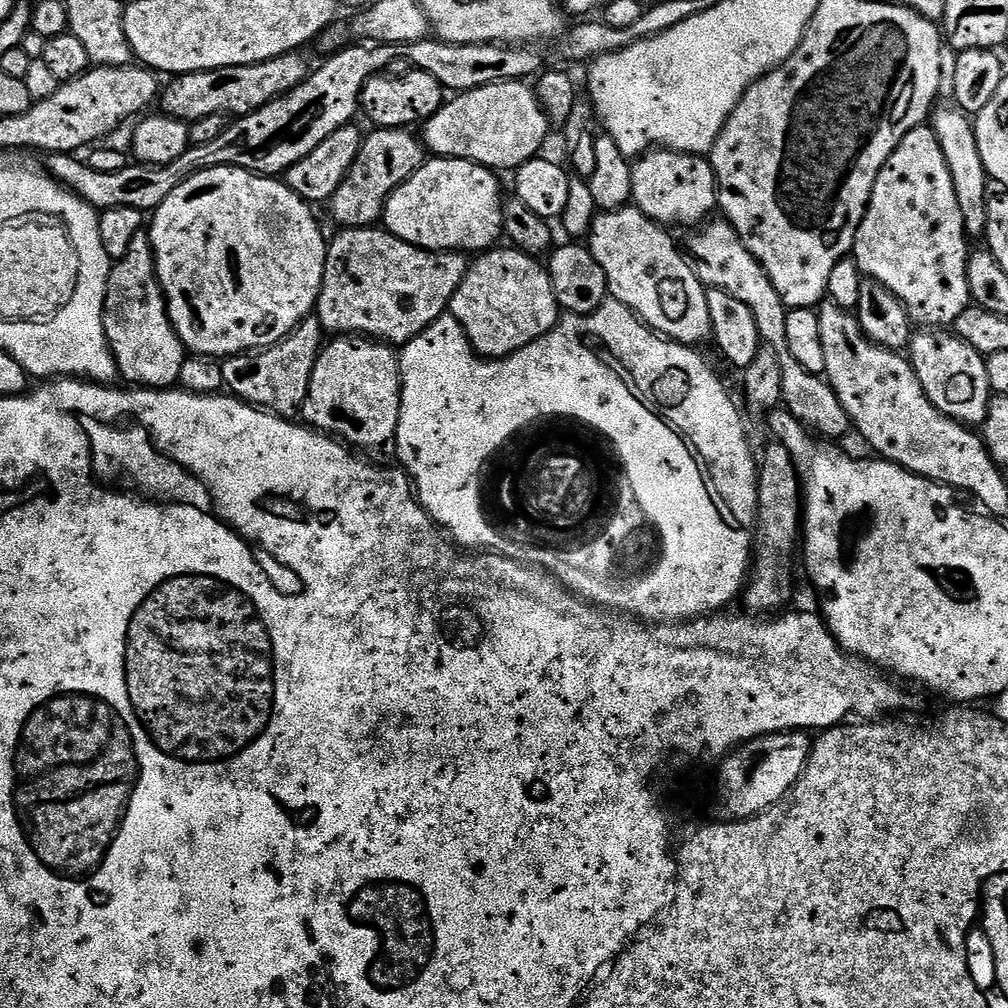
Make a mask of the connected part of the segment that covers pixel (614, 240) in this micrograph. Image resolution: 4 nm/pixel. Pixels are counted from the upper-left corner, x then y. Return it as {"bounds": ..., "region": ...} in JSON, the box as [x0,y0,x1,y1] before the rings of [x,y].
{"bounds":[586,206,712,346],"region":[[[635,206],[613,208],[592,221],[586,247],[606,272],[611,299],[626,305],[653,332],[678,344],[701,346],[712,340],[708,294],[689,257],[676,249],[668,232]]]}

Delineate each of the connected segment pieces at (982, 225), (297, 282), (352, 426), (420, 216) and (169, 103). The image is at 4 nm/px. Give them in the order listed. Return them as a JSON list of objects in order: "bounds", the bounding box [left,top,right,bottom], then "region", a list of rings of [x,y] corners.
[{"bounds":[930,106,990,237],"region":[[[955,106],[937,107],[930,116],[930,126],[938,138],[938,146],[942,146],[942,154],[946,154],[946,166],[950,166],[950,178],[954,180],[954,194],[958,196],[958,210],[962,210],[962,222],[965,233],[969,237],[983,237],[988,221],[988,201],[990,177],[982,166],[982,154],[978,154],[978,138],[969,113],[960,111]]]},{"bounds":[150,166,329,358],"region":[[[227,166],[196,172],[190,179],[183,180],[178,190],[174,190],[170,198],[166,198],[166,202],[158,205],[150,220],[152,252],[156,256],[156,276],[160,280],[160,289],[164,292],[164,303],[168,306],[170,322],[191,355],[227,358],[239,356],[242,352],[269,348],[279,340],[285,340],[305,318],[313,315],[316,299],[320,296],[329,241],[326,236],[324,240],[324,232],[320,229],[320,224],[312,212],[315,212],[313,205],[303,200],[298,194],[294,194],[294,190],[290,190],[283,179],[247,172],[245,168]]]},{"bounds":[302,334,401,452],"region":[[[344,334],[329,339],[320,349],[320,356],[310,374],[310,390],[306,394],[302,420],[307,427],[353,449],[369,448],[372,452],[380,452],[396,439],[401,406],[397,349],[371,338]]]},{"bounds":[382,159,502,254],"region":[[[429,159],[384,203],[382,224],[399,240],[430,252],[480,254],[502,236],[502,195],[497,173],[472,160]]]},{"bounds":[162,51,310,122],"region":[[[303,51],[283,52],[266,62],[246,66],[226,66],[205,72],[185,72],[177,75],[162,88],[163,111],[178,120],[191,122],[201,120],[210,114],[231,114],[239,118],[277,100],[294,90],[310,75],[308,60]]]}]

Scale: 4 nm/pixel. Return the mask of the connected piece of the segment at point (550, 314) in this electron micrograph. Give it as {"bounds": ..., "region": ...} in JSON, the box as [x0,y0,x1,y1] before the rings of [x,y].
{"bounds":[450,246,562,358],"region":[[[504,246],[501,252],[496,251],[485,251],[471,261],[467,274],[452,295],[450,305],[450,314],[460,323],[460,329],[464,331],[473,348],[484,358],[499,358],[517,352],[522,346],[545,336],[562,315],[562,309],[550,286],[547,267],[539,259],[518,252],[511,246]]]}

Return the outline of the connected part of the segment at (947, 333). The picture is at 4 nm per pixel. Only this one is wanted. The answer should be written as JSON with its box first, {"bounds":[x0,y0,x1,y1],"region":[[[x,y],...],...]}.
{"bounds":[906,330,994,426],"region":[[[916,330],[912,334],[912,342],[906,349],[912,361],[912,368],[918,374],[918,382],[922,382],[922,390],[926,390],[926,398],[944,416],[957,420],[965,426],[983,425],[988,413],[988,402],[994,393],[988,377],[988,361],[980,355],[974,346],[957,336],[952,330]]]}

